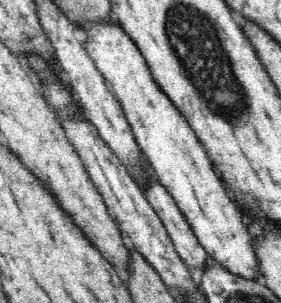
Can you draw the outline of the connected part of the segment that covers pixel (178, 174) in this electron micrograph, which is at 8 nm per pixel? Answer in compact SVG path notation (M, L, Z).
M111 16L101 21L77 23L76 29L90 59L104 79L113 85L135 141L147 158L153 174L180 207L199 243L214 261L233 275L249 281L262 281L251 234L241 209L210 163L210 156L190 123L153 80L149 66L135 42Z

